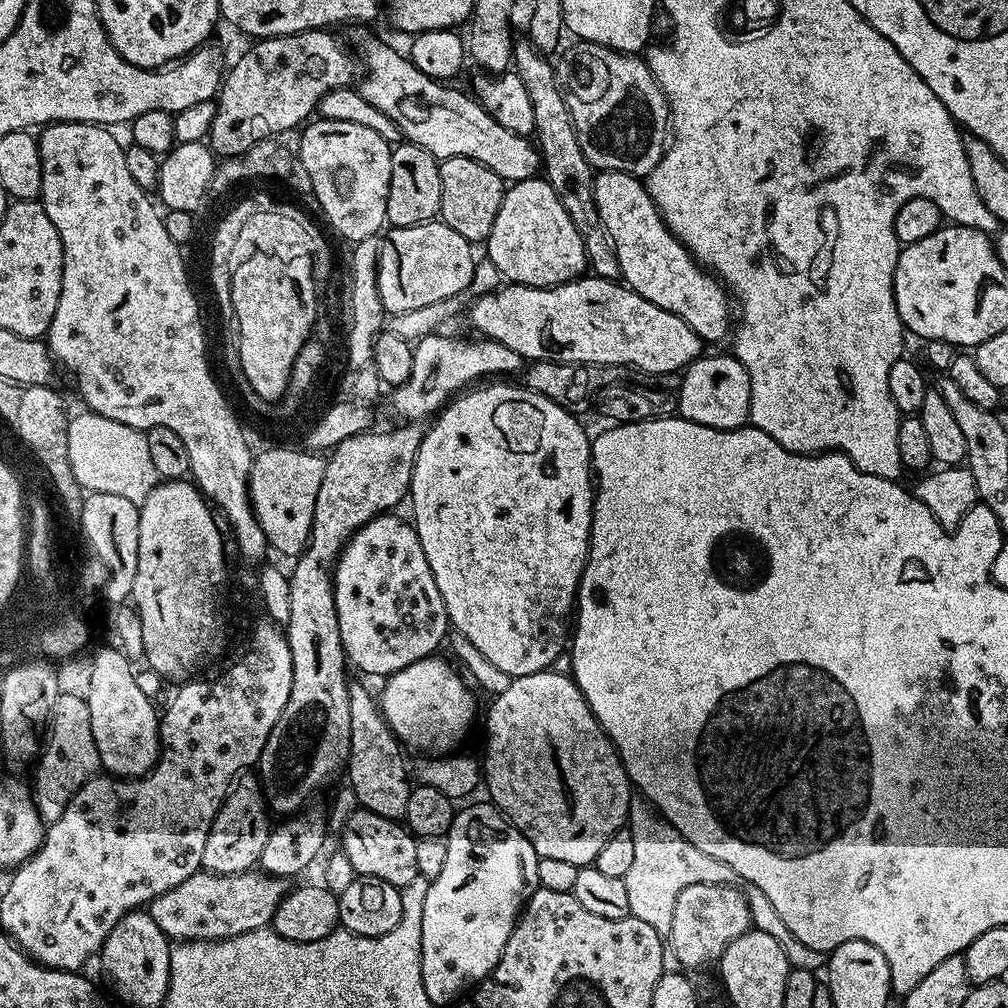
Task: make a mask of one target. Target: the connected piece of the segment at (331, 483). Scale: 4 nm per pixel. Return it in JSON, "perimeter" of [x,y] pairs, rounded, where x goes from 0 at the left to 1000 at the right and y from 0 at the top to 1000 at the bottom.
{"perimeter":[[[403,419],[397,424],[389,425],[386,429],[375,429],[376,427],[368,427],[357,429],[354,433],[345,434],[339,438],[335,438],[332,444],[324,449],[321,457],[321,469],[319,470],[319,482],[315,482],[315,498],[312,498],[312,514],[310,515],[310,528],[306,532],[306,542],[293,553],[291,563],[288,563],[286,572],[286,580],[288,581],[288,613],[284,620],[284,630],[286,632],[286,640],[288,641],[288,653],[290,654],[290,684],[288,685],[288,692],[284,696],[284,700],[280,704],[280,708],[276,712],[276,716],[272,716],[272,724],[268,724],[268,728],[264,732],[264,740],[260,744],[256,755],[256,763],[258,762],[257,773],[260,775],[260,785],[263,795],[271,807],[279,806],[279,811],[285,812],[291,808],[297,807],[303,801],[302,798],[316,782],[321,782],[333,769],[338,769],[339,763],[345,757],[345,749],[347,748],[347,692],[345,691],[345,684],[347,682],[347,674],[341,669],[343,664],[343,652],[341,650],[341,642],[339,641],[339,629],[335,629],[335,605],[331,601],[331,585],[329,584],[329,564],[333,563],[333,556],[337,552],[337,548],[345,541],[345,536],[350,532],[356,524],[363,522],[363,518],[367,518],[373,512],[379,512],[390,507],[389,504],[397,495],[406,491],[409,483],[409,471],[411,470],[411,462],[413,461],[413,451],[417,445],[417,439],[421,437],[422,426],[413,419]]]}

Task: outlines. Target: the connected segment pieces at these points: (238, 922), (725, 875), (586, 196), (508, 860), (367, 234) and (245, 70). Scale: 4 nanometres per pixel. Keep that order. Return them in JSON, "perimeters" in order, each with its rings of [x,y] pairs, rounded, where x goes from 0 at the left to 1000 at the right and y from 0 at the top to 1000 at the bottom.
{"perimeters":[[[[201,863],[193,865],[185,875],[177,875],[173,883],[165,883],[165,887],[155,890],[149,898],[153,915],[168,934],[180,933],[226,933],[230,929],[244,929],[265,922],[272,911],[272,903],[276,903],[276,895],[288,883],[283,870],[270,869],[261,863],[237,865],[236,867],[212,867]]],[[[638,792],[628,793],[623,801],[622,820],[629,827],[629,855],[619,869],[621,884],[625,890],[625,903],[628,909],[637,911],[651,919],[656,931],[665,927],[664,915],[669,907],[669,895],[681,879],[689,877],[725,877],[731,876],[732,870],[720,855],[704,851],[700,843],[692,843],[673,822],[656,812]]],[[[523,38],[513,39],[509,43],[507,63],[512,74],[518,77],[518,85],[522,85],[522,93],[526,93],[526,101],[530,104],[530,139],[538,160],[538,175],[553,192],[562,212],[565,212],[565,218],[578,238],[586,271],[612,279],[615,275],[612,252],[593,215],[592,201],[589,200],[588,181],[592,172],[581,153],[577,153],[577,145],[573,145],[573,133],[560,100],[560,89],[556,85],[549,61],[544,60],[547,59],[533,50]]],[[[487,797],[472,798],[469,802],[456,802],[452,810],[448,813],[448,818],[442,830],[444,846],[442,847],[442,855],[439,856],[438,865],[428,874],[423,883],[423,899],[419,899],[419,942],[417,943],[417,953],[419,954],[419,978],[423,982],[423,990],[427,990],[427,994],[431,998],[437,996],[451,997],[469,978],[475,977],[476,973],[483,972],[488,964],[494,958],[494,954],[498,950],[498,942],[502,938],[502,935],[506,931],[506,927],[512,922],[512,915],[516,912],[517,904],[521,897],[524,896],[528,886],[536,880],[536,872],[534,871],[534,855],[537,850],[533,849],[530,839],[521,831],[518,826],[504,816],[499,806]]],[[[313,117],[298,132],[299,163],[308,175],[309,193],[317,201],[317,206],[321,209],[322,216],[329,221],[330,228],[335,233],[342,234],[346,240],[367,236],[382,225],[388,156],[389,147],[383,140],[375,137],[371,129],[363,129],[363,125],[355,125],[352,121],[327,121]]],[[[311,30],[293,32],[287,36],[264,36],[255,39],[251,48],[244,49],[235,58],[234,64],[231,67],[229,64],[221,76],[216,98],[213,100],[214,112],[206,130],[204,142],[215,156],[240,153],[252,145],[255,139],[274,135],[280,130],[297,128],[316,108],[318,97],[329,89],[346,86],[354,78],[354,57],[346,51],[338,37],[337,41],[335,37],[328,36],[329,34],[325,30]]]]}

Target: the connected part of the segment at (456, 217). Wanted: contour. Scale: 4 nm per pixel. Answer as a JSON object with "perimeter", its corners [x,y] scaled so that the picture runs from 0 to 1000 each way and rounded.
{"perimeter":[[[442,157],[437,160],[437,176],[438,200],[436,217],[446,224],[446,228],[454,228],[454,232],[465,240],[483,239],[490,216],[494,216],[494,208],[498,204],[502,180],[478,161],[470,161],[466,157]]]}

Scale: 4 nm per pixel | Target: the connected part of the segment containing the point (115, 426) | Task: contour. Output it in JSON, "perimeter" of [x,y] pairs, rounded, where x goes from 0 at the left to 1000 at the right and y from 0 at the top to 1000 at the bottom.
{"perimeter":[[[79,407],[76,413],[68,416],[67,449],[69,466],[73,466],[73,474],[77,474],[84,489],[118,490],[140,501],[157,479],[143,429],[121,419],[113,419],[113,415],[105,415],[96,409]]]}

